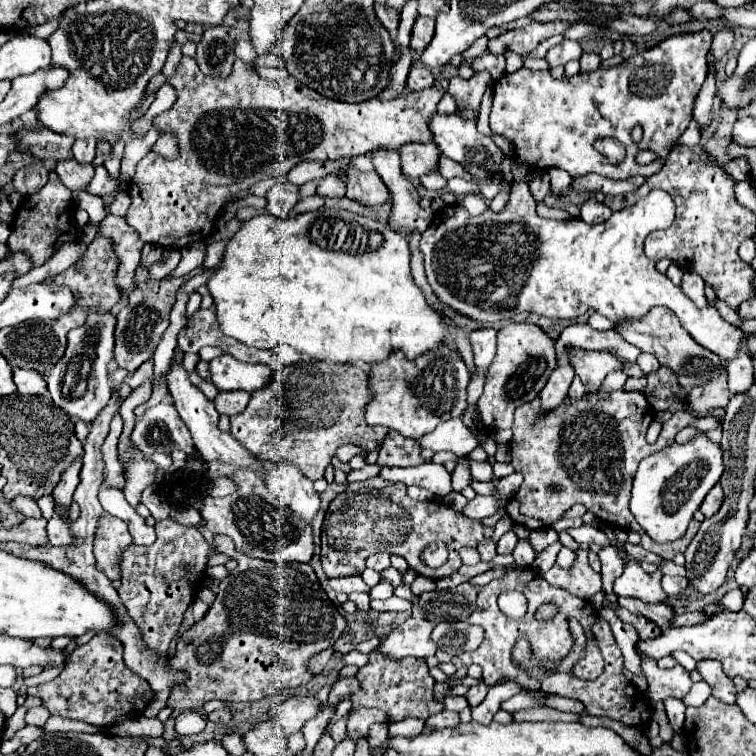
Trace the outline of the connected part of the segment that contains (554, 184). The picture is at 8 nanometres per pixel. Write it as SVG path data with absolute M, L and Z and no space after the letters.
M550 168L548 174L550 174L550 190L554 194L566 194L566 190L572 182L572 176L562 168Z

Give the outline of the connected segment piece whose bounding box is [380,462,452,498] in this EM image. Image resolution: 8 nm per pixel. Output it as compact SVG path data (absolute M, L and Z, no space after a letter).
M424 462L414 468L384 466L380 470L380 478L388 480L388 482L402 482L406 486L420 486L442 498L452 492L450 472L444 468L444 464L434 464L434 462Z

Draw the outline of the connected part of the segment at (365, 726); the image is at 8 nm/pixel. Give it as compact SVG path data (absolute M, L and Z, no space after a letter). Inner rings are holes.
M376 708L354 710L348 718L348 736L356 744L360 738L368 738L368 730L372 724L388 724L388 722L390 720L382 710L376 710Z

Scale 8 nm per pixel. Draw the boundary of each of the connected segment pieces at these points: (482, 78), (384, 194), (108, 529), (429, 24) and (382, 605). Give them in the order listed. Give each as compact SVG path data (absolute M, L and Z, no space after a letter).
M478 72L470 80L464 80L460 76L450 78L448 92L454 96L458 108L456 114L462 116L464 120L478 120L478 110L480 110L480 100L482 94L486 92L486 84L490 82L488 72Z
M354 166L344 170L348 176L346 196L362 206L376 206L390 202L390 190L376 172L358 172Z
M104 512L98 518L96 526L96 536L94 536L94 556L98 562L98 568L110 578L118 580L118 560L120 560L120 550L130 544L130 534L126 528L126 522L114 518L112 514Z
M420 16L412 28L412 42L410 44L416 52L422 52L430 44L432 36L434 36L434 18Z
M392 596L388 600L372 600L370 606L376 612L402 612L402 610L412 610L412 600Z

